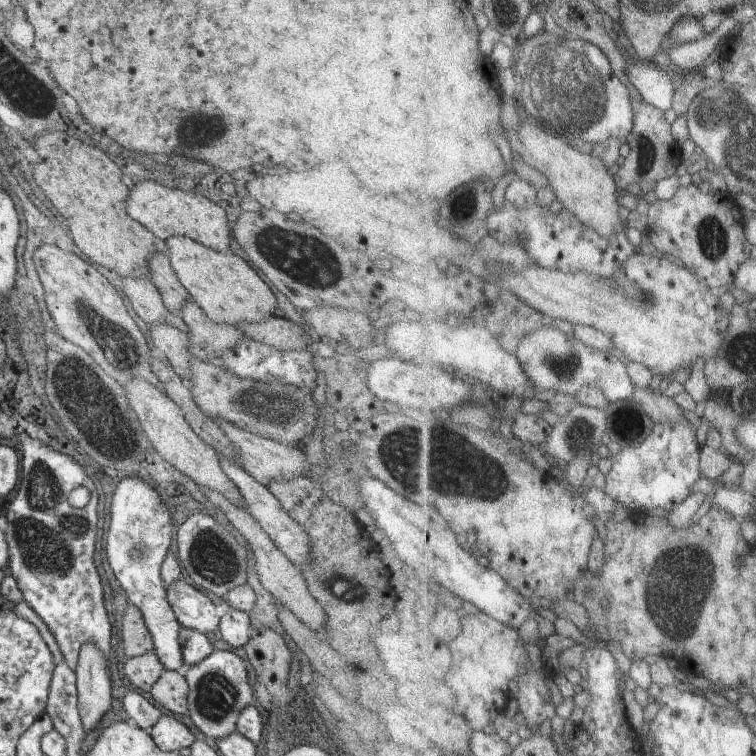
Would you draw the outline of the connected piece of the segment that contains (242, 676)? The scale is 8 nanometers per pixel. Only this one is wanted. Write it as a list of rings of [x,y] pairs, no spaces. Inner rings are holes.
[[[214,649],[200,665],[185,668],[183,674],[189,687],[187,715],[204,735],[214,741],[234,732],[240,712],[254,705],[254,694],[244,662],[232,652]]]

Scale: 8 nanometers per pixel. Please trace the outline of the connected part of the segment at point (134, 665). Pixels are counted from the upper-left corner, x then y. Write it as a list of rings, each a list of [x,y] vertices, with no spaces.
[[[155,653],[130,657],[128,662],[124,664],[124,672],[126,672],[128,680],[136,688],[149,693],[165,670]]]

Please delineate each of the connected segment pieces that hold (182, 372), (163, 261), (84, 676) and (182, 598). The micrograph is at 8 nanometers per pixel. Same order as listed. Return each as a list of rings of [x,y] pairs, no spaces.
[[[169,323],[152,324],[150,326],[150,336],[154,340],[155,349],[160,348],[160,355],[167,359],[176,374],[189,383],[191,374],[191,365],[189,358],[189,336],[182,332],[182,329],[170,325]]]
[[[152,254],[149,270],[150,280],[157,287],[165,308],[172,313],[180,314],[182,305],[190,296],[174,273],[167,254]]]
[[[94,642],[82,644],[77,666],[78,711],[85,731],[92,731],[113,702],[110,686],[111,667],[107,656]]]
[[[178,580],[167,588],[167,600],[181,627],[204,634],[219,628],[216,606],[194,586]]]

